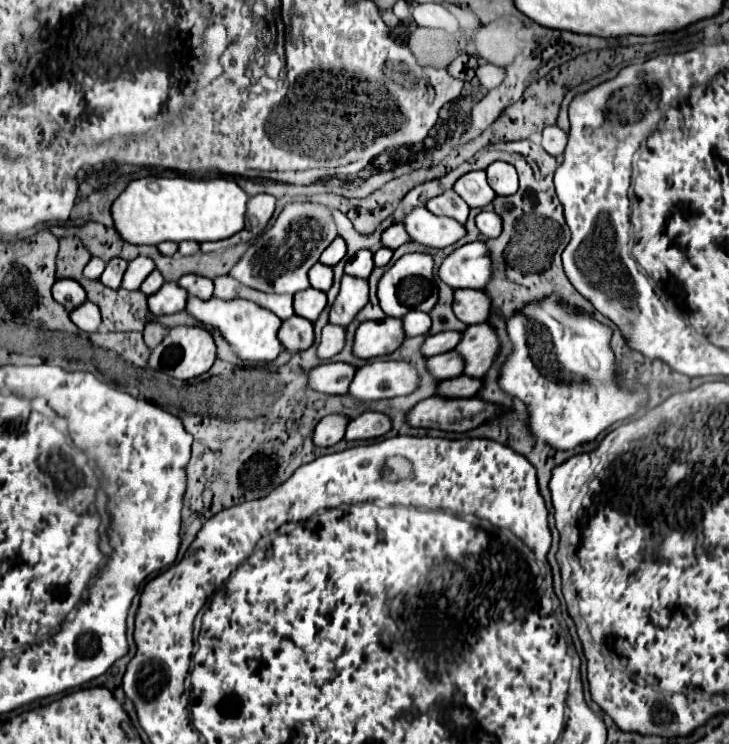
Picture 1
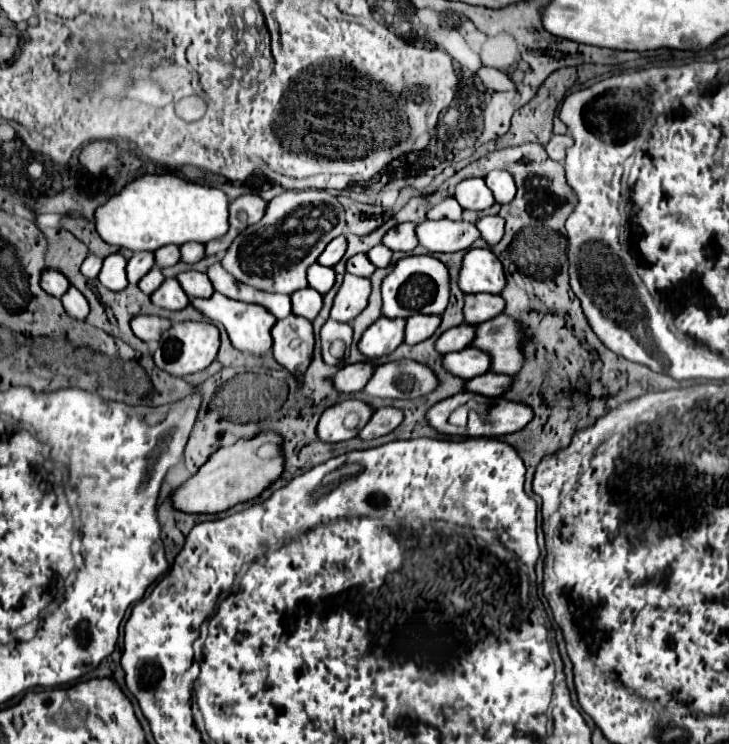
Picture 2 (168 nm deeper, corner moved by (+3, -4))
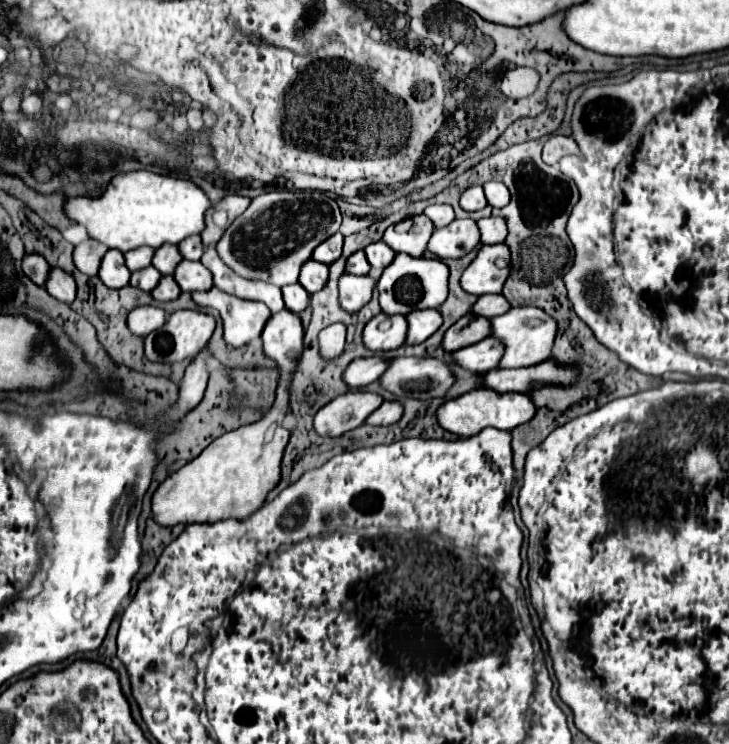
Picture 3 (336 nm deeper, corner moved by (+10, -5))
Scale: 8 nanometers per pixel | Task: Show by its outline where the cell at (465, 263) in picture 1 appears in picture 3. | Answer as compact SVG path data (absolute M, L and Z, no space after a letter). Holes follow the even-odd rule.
M494 244L494 246L482 246L476 254L476 258L470 262L470 266L462 272L462 288L468 294L500 294L502 286L508 278L508 268L498 268L496 258L510 256L510 250L506 244Z

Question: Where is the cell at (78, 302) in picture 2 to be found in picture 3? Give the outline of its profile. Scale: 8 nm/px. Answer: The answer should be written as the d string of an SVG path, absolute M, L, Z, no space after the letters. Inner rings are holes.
M52 268L48 282L46 282L46 290L48 294L52 294L54 298L58 298L64 304L72 304L76 298L76 282L70 274L66 274L60 268Z

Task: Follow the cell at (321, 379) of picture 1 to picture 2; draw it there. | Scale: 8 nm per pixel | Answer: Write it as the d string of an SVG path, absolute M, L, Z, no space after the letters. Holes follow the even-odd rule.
M363 361L363 363L353 363L353 365L343 365L335 377L333 377L333 383L339 391L343 393L353 393L353 391L361 391L367 381L371 379L373 375L373 369L375 365L369 363L369 361Z

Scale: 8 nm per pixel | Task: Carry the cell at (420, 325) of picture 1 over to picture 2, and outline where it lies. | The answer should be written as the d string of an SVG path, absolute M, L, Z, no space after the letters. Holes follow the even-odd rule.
M413 315L407 319L407 329L405 329L405 343L407 345L417 345L425 339L429 339L441 323L441 315Z

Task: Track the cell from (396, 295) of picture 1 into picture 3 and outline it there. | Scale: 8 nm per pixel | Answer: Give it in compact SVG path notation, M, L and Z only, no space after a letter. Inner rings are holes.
M396 254L394 262L382 272L378 280L380 306L384 314L410 314L424 308L440 308L448 298L448 266L438 258L412 258L408 254Z

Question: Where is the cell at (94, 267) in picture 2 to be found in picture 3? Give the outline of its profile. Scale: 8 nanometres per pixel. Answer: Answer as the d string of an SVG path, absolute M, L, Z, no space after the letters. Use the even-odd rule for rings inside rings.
M86 240L86 242L82 242L74 248L74 266L86 276L96 276L98 274L100 260L102 260L98 246L100 246L100 242Z

